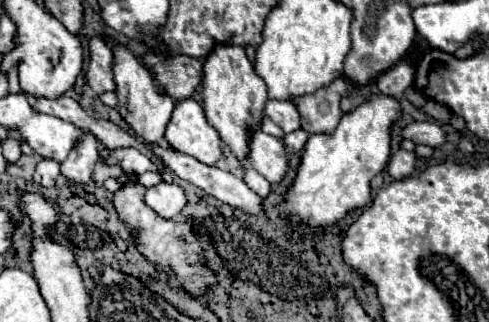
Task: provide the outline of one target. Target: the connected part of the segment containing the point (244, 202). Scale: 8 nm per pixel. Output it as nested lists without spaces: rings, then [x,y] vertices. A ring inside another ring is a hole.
[[[151,145],[151,149],[165,163],[165,167],[171,169],[179,179],[185,179],[185,181],[201,187],[207,195],[211,195],[211,197],[215,197],[215,199],[219,199],[219,201],[223,201],[223,203],[227,203],[231,207],[237,207],[237,209],[241,209],[247,215],[263,215],[265,213],[265,209],[263,209],[263,197],[259,197],[253,189],[247,187],[247,183],[243,179],[235,177],[233,173],[223,171],[223,169],[219,169],[215,165],[205,165],[205,163],[201,163],[201,161],[197,161],[197,159],[185,155],[185,153],[177,153],[173,149],[163,149],[159,145]]]

